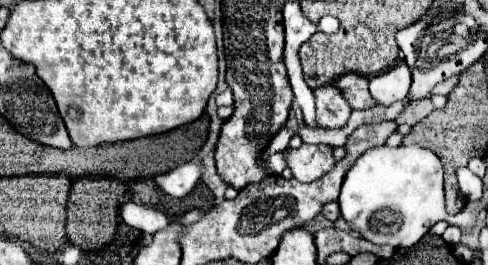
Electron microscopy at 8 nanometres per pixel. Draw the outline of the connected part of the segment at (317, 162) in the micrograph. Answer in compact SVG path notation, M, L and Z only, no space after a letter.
M302 145L298 149L286 151L288 167L300 183L310 183L322 177L334 165L332 147L328 145Z

